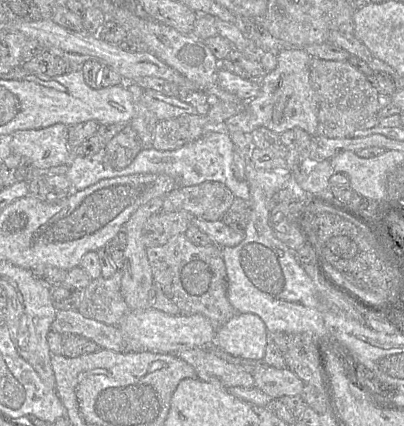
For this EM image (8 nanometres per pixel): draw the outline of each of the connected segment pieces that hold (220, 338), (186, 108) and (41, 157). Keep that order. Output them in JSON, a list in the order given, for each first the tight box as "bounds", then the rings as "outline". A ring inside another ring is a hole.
[{"bounds":[211,313,270,362],"outline":[[[236,313],[217,328],[211,346],[228,354],[262,362],[270,334],[260,317],[251,313]]]},{"bounds":[142,89,197,121],"outline":[[[144,89],[142,103],[156,115],[159,121],[186,114],[197,114],[197,110],[190,104],[152,89]]]},{"bounds":[11,123,73,170],"outline":[[[62,123],[14,132],[11,150],[27,158],[39,170],[69,164],[73,157],[68,146],[68,126]]]}]

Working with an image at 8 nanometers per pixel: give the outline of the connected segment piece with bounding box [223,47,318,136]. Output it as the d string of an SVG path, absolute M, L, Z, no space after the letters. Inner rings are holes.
M285 47L278 52L277 66L260 81L259 94L245 103L242 111L228 118L223 128L229 133L252 133L259 127L265 127L279 135L287 130L301 128L311 136L316 136L317 96L310 78L311 58L305 49L299 47Z

